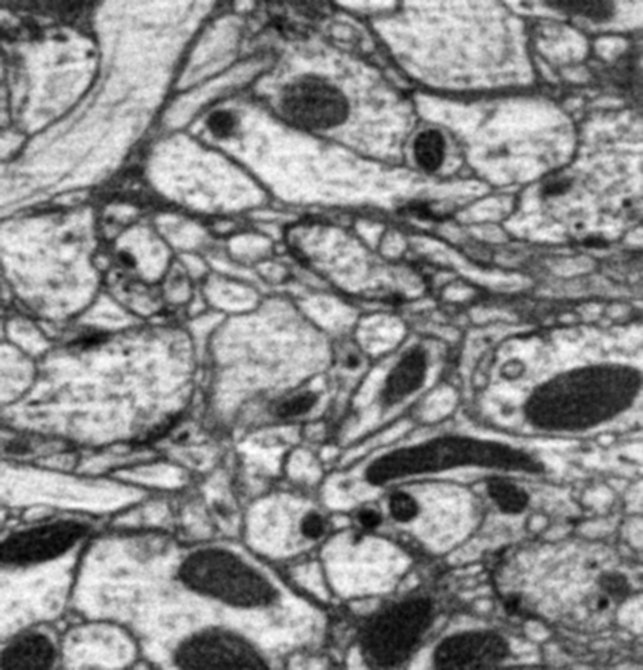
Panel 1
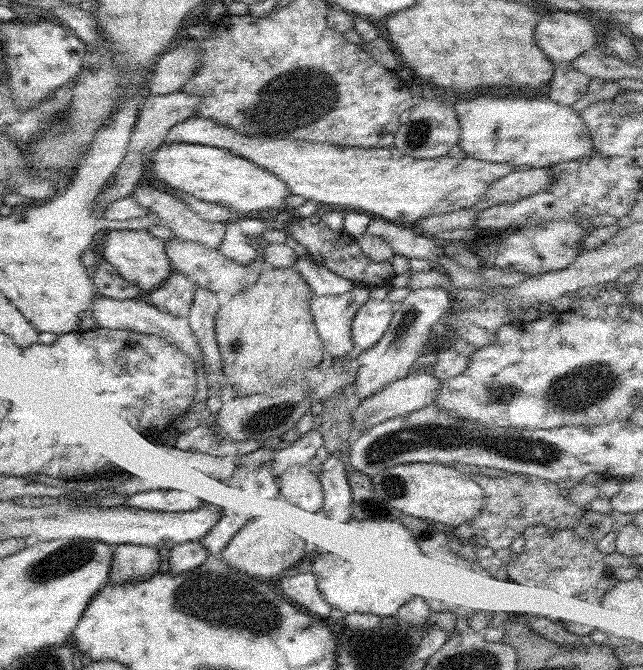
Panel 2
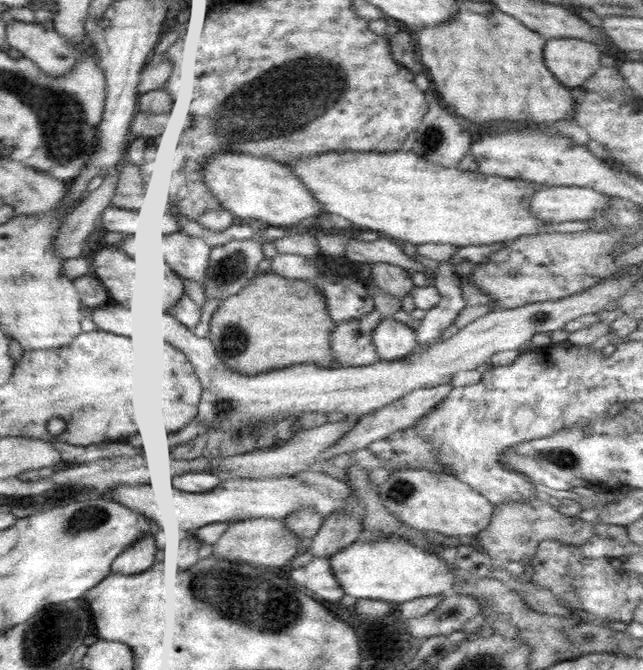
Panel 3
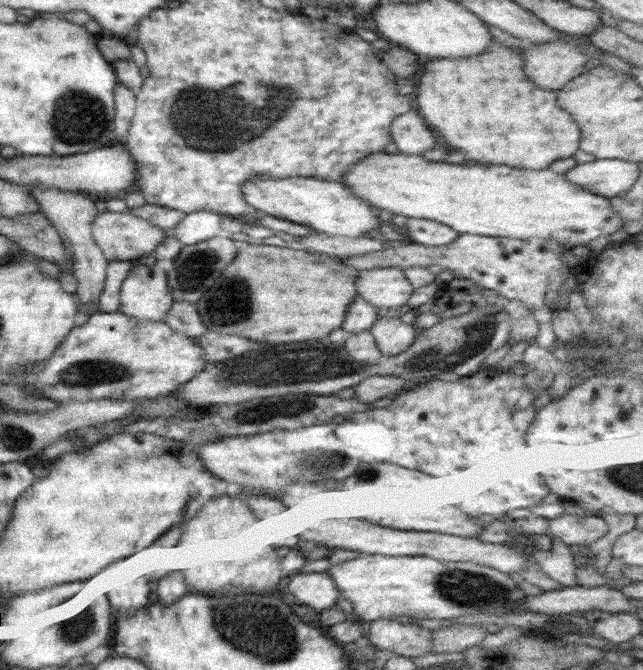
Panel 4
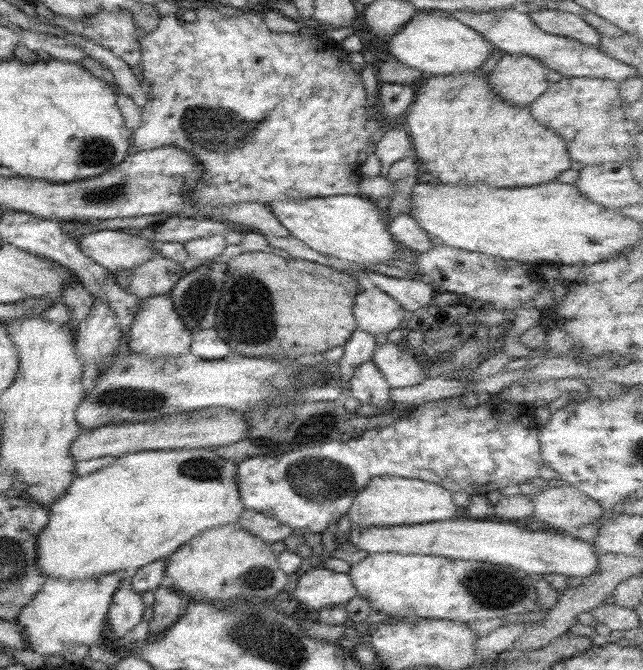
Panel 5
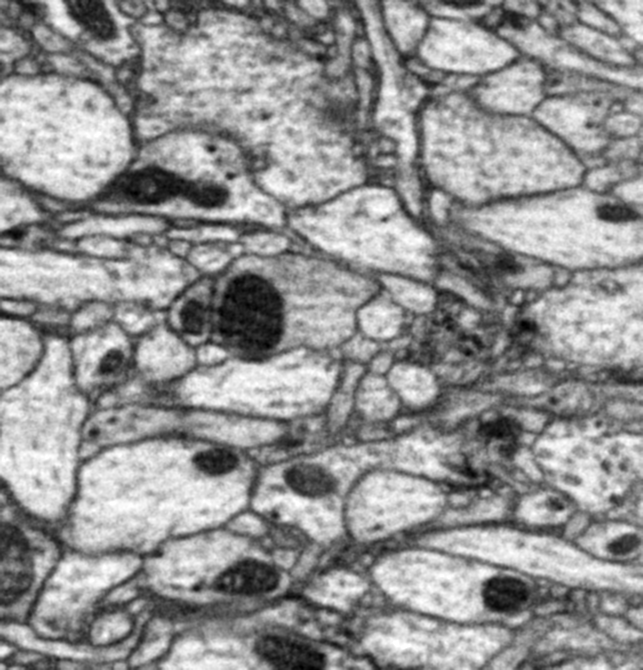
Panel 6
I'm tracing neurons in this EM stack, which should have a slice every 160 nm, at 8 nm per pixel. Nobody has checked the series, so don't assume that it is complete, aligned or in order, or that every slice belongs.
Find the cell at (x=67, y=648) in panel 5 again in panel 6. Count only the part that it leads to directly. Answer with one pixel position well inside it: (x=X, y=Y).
(x=77, y=582)

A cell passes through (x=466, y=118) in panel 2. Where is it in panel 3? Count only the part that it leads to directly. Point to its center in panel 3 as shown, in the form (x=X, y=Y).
(x=530, y=156)

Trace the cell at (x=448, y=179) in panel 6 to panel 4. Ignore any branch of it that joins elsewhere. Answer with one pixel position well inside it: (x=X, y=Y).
(x=481, y=106)

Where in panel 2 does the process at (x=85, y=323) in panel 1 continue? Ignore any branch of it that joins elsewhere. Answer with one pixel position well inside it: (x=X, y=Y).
(x=111, y=315)

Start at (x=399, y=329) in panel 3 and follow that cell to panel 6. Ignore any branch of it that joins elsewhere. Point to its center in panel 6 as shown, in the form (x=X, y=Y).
(x=415, y=385)

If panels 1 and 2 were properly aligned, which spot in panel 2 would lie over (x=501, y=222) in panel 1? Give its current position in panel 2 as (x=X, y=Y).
(x=496, y=207)

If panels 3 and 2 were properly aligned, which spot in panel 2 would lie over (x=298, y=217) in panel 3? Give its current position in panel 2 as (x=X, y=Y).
(x=296, y=208)

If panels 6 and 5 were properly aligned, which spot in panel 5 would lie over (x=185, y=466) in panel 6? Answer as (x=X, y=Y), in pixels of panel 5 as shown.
(x=187, y=468)

